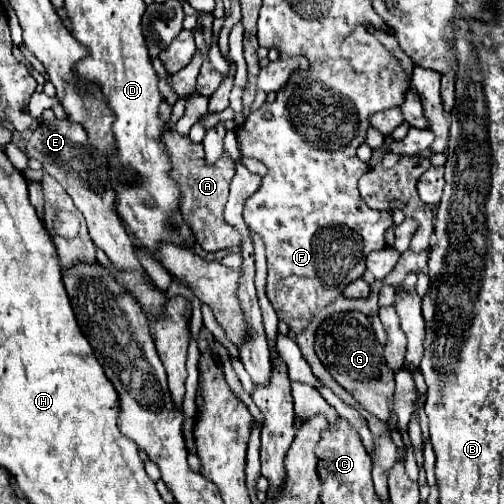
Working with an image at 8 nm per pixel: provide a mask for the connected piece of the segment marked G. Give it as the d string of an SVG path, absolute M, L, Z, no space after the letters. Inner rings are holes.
M342 312L328 316L316 330L314 350L324 364L324 368L332 374L332 378L348 392L352 398L378 420L386 422L390 416L390 408L394 406L394 374L384 362L384 346L376 340L372 330L372 322L362 312ZM328 338L336 338L336 344L328 344Z

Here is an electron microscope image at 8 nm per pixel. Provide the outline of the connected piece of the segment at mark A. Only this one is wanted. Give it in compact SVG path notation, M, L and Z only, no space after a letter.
M168 130L162 136L170 156L170 176L178 180L178 188L182 188L182 216L184 222L196 234L196 240L204 252L218 252L240 244L240 234L224 222L224 204L228 200L228 186L234 176L234 160L228 152L224 152L214 164L206 164L202 144L194 144L188 136L178 134L176 130Z

